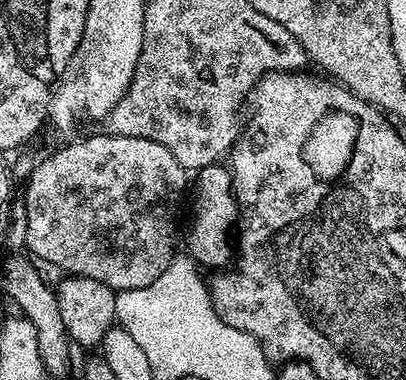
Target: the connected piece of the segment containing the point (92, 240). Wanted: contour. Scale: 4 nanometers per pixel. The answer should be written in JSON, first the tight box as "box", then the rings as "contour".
{"box":[23,132,187,292],"contour":[[[106,132],[106,134],[93,134],[90,138],[81,138],[78,142],[69,142],[55,151],[50,158],[43,159],[30,172],[29,179],[25,182],[23,237],[25,237],[26,244],[29,245],[28,253],[41,262],[55,264],[66,275],[95,278],[107,284],[115,292],[147,288],[147,284],[155,284],[155,280],[159,280],[159,276],[163,276],[163,272],[167,272],[167,264],[171,264],[175,251],[178,249],[178,247],[176,248],[177,205],[180,204],[181,193],[185,190],[185,178],[187,178],[187,172],[179,164],[179,160],[175,160],[175,156],[171,156],[171,152],[167,152],[167,148],[163,148],[163,144],[155,144],[155,140],[128,138],[122,134]]]}

